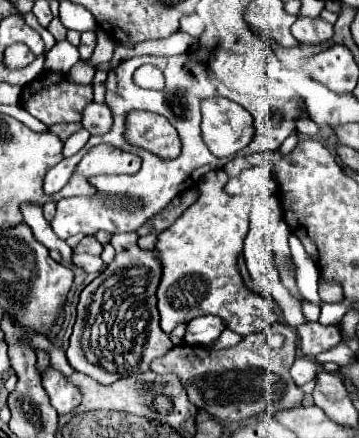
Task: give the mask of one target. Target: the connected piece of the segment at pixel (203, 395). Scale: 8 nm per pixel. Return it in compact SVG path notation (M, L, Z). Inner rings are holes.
M285 327L281 335L285 337L281 349L267 347L265 333L247 335L239 345L231 349L209 351L209 353L205 347L179 345L169 349L167 355L155 359L149 369L159 375L175 373L181 385L187 389L189 401L197 405L197 409L203 409L209 415L215 415L223 421L245 421L265 411L295 407L303 399L303 391L291 381L289 375L291 363L295 361L297 333Z

